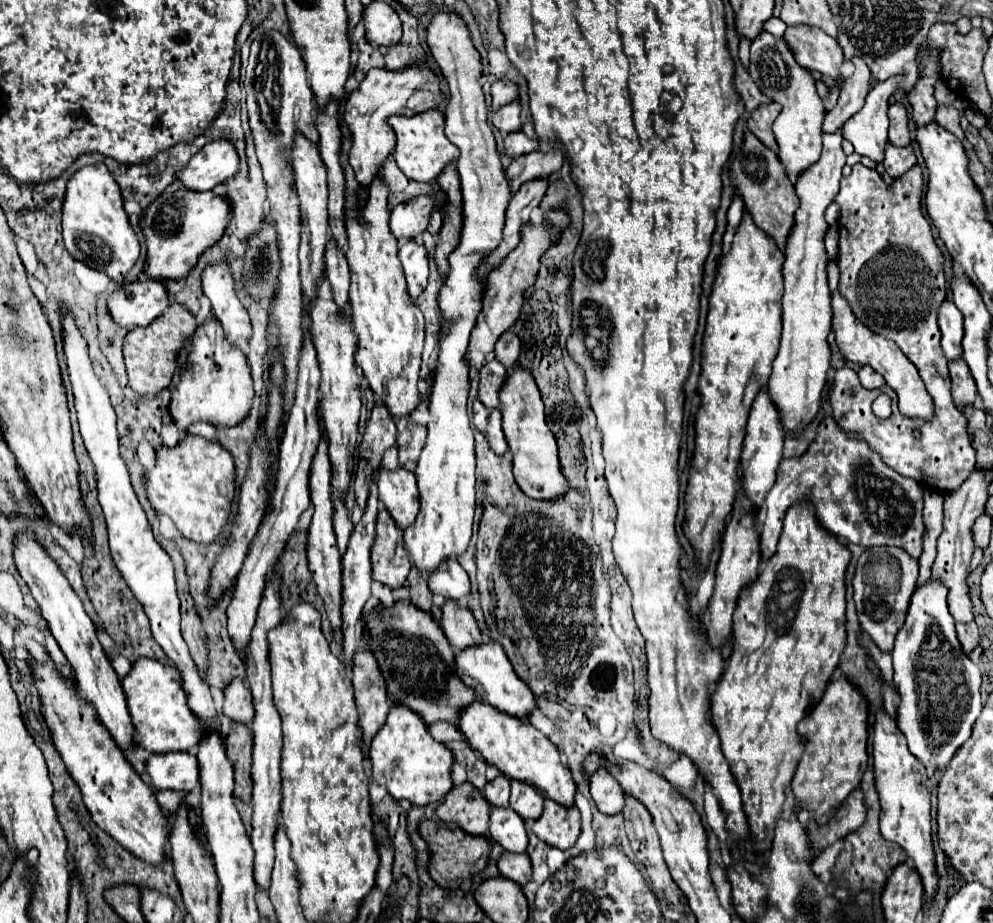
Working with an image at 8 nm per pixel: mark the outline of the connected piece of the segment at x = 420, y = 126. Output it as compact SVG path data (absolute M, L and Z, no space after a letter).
M427 110L427 112L421 112L421 114L415 114L415 116L391 116L389 120L389 126L395 130L397 134L397 146L395 146L395 160L397 160L397 166L403 170L403 174L411 180L417 180L417 182L431 182L435 180L441 170L449 164L449 162L455 162L457 160L457 146L451 144L445 136L445 120L443 120L443 114L439 110Z

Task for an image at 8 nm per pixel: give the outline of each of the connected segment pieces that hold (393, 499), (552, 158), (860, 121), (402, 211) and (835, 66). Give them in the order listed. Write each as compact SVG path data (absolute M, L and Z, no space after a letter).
M379 466L377 488L379 488L379 500L385 504L395 524L403 530L411 526L419 510L419 492L415 474L405 468L387 470Z
M535 150L511 162L511 166L507 168L507 180L511 182L511 190L517 192L523 182L551 176L561 166L563 166L563 154L559 150L551 150L551 152Z
M895 76L875 84L867 94L865 106L843 126L843 138L855 146L855 152L877 164L883 162L887 144L887 100L899 82L901 78Z
M437 192L435 200L429 200L429 196L417 196L413 200L405 200L397 204L391 210L389 218L389 228L391 234L403 242L403 240L413 240L417 238L429 224L429 214L437 206L441 208L445 204L443 192Z
M787 26L783 40L791 46L799 66L837 78L843 64L843 50L837 40L815 26Z

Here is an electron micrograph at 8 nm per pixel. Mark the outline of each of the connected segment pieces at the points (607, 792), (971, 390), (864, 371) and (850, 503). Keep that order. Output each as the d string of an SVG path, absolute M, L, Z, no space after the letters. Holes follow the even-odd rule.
M599 768L593 776L591 776L591 796L599 808L599 812L607 814L607 816L615 816L623 810L625 806L625 796L623 790L619 786L619 782L603 768Z
M959 358L955 362L949 362L949 376L953 382L953 400L955 400L957 408L973 404L975 396L977 396L977 386L975 386L975 380L973 380L965 360Z
M863 366L863 368L859 370L859 380L861 380L861 384L863 384L865 388L869 388L869 390L881 388L881 386L885 384L883 376L881 376L879 372L875 372L873 368L869 368L869 366Z
M825 418L817 428L817 438L801 458L781 460L777 470L777 482L767 494L767 514L761 524L759 550L761 560L767 562L775 554L775 546L783 528L785 512L799 504L811 502L819 524L835 538L843 538L863 548L873 546L899 546L911 558L919 558L923 552L923 486L913 478L905 478L885 466L881 456L867 444L847 438L833 418ZM835 478L847 480L847 492L835 496L831 482Z

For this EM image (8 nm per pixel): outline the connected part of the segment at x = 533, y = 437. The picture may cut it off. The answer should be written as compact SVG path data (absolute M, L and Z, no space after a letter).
M517 368L501 388L501 412L503 412L503 432L513 454L513 474L517 486L535 500L555 500L569 490L569 482L561 472L557 458L557 442L553 432L545 422L545 410L539 396L539 388L533 376Z

